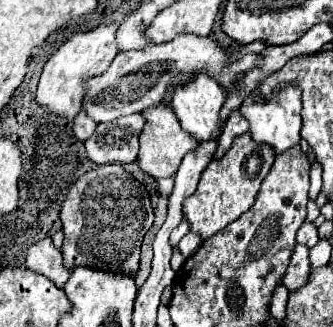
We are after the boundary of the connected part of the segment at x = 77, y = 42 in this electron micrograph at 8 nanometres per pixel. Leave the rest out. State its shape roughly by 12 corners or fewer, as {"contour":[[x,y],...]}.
{"contour":[[117,23],[77,33],[43,67],[35,101],[67,121],[119,53]]}

